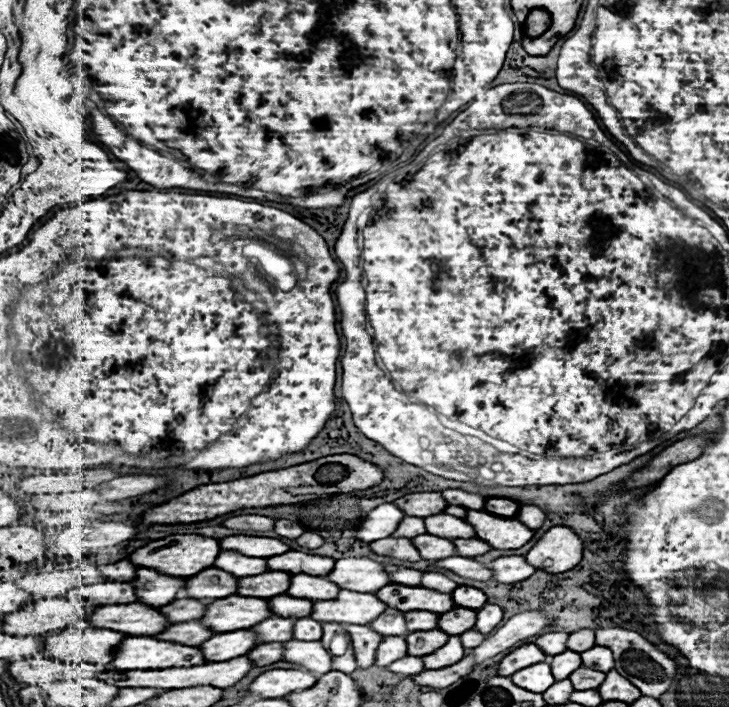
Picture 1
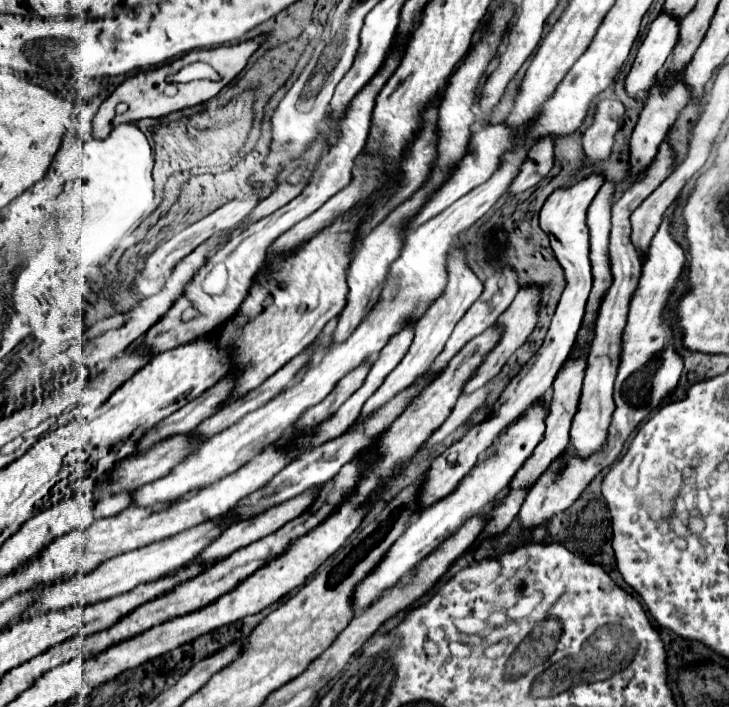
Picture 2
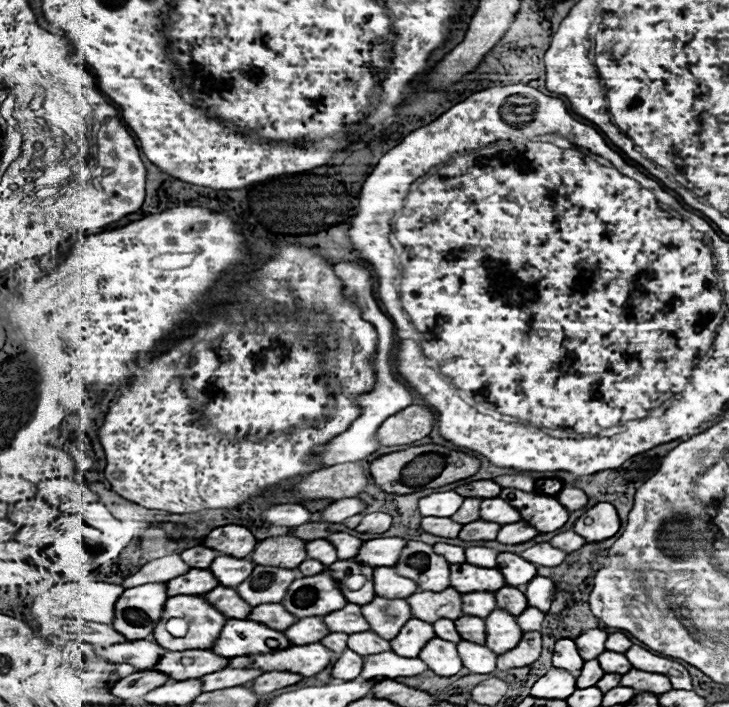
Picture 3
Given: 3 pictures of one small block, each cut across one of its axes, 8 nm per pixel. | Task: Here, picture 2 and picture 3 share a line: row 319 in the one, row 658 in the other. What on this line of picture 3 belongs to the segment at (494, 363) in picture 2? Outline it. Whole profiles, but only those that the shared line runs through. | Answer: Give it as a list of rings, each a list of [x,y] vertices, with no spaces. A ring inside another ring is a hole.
[[[526,632],[516,648],[500,654],[496,668],[510,670],[510,668],[518,668],[518,666],[522,668],[524,664],[532,664],[532,660],[538,660],[540,650],[542,650],[542,634],[540,632]]]

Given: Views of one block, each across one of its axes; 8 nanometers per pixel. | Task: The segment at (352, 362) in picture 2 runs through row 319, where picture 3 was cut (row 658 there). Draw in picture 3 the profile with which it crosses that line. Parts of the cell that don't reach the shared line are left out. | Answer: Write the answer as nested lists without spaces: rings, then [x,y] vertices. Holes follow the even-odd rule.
[[[380,652],[376,656],[364,658],[364,668],[358,680],[370,678],[400,678],[400,676],[418,676],[428,666],[420,658],[402,658],[394,652]]]

